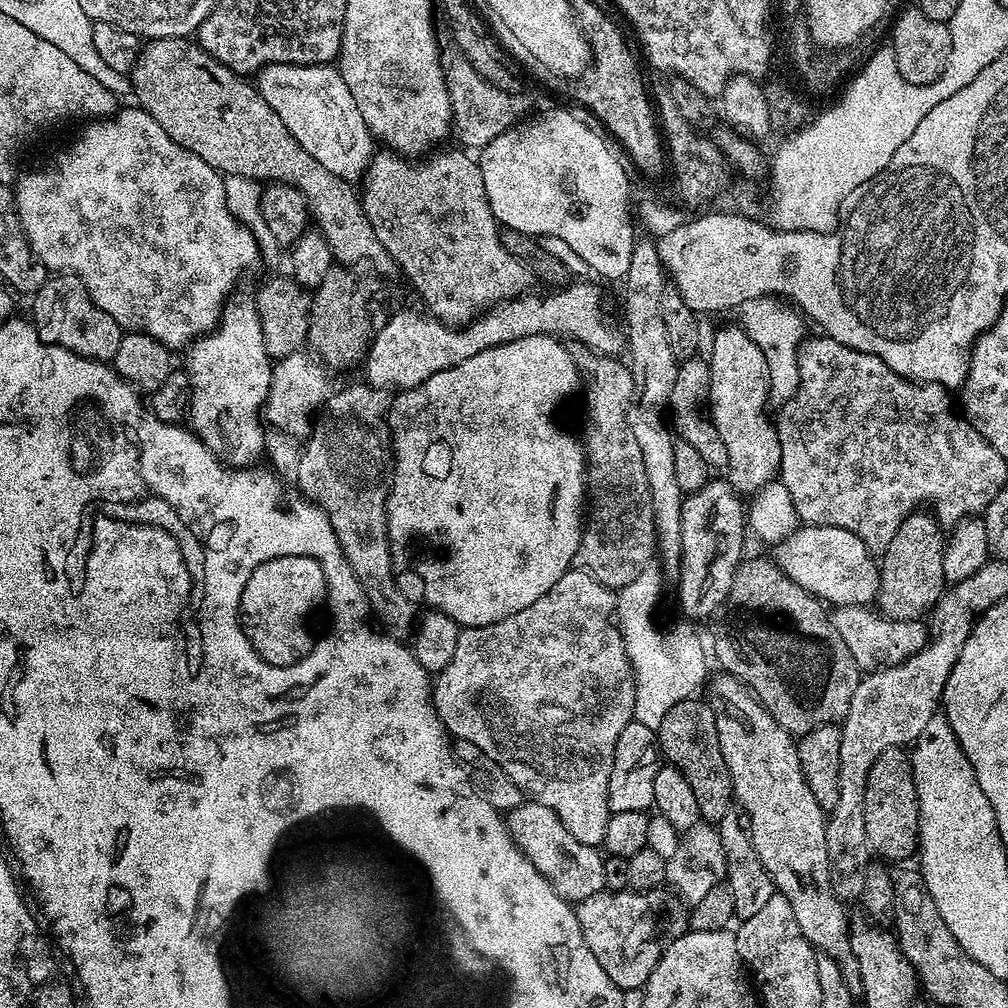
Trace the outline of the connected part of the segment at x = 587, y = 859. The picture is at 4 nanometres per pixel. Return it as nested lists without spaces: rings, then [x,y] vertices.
[[[528,798],[506,814],[506,823],[512,841],[526,854],[526,858],[530,858],[530,862],[534,862],[536,869],[564,900],[579,902],[582,898],[590,898],[590,894],[605,891],[605,857],[601,849],[586,842],[578,842],[578,838],[574,838],[574,834],[562,826],[554,810]]]

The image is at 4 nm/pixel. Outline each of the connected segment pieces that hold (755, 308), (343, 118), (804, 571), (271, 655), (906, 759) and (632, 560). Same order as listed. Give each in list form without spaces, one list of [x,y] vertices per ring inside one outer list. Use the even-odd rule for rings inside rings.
[[[759,296],[741,304],[738,315],[740,315],[739,327],[743,328],[748,337],[763,350],[768,363],[768,404],[772,406],[787,404],[789,398],[798,390],[800,381],[798,350],[806,339],[805,321],[801,313],[783,299]]]
[[[267,64],[260,69],[254,80],[262,98],[282,118],[286,130],[298,138],[298,146],[306,150],[330,174],[338,174],[338,178],[349,182],[360,182],[368,170],[368,164],[374,155],[374,137],[368,131],[366,122],[362,122],[362,114],[358,111],[358,102],[354,102],[354,94],[350,94],[350,86],[340,76],[339,67],[332,64]]]
[[[804,524],[790,533],[787,540],[779,541],[774,551],[777,566],[825,605],[868,606],[875,601],[880,585],[880,569],[874,553],[864,545],[862,538],[858,538],[858,534],[850,530],[842,530],[838,526]]]
[[[278,554],[278,558],[268,558],[254,564],[248,573],[246,587],[242,590],[239,610],[240,624],[246,630],[246,639],[256,640],[256,656],[260,656],[260,660],[268,660],[268,664],[276,664],[276,668],[296,668],[296,664],[304,664],[304,660],[316,652],[322,635],[320,626],[326,622],[324,592],[326,576],[314,568],[314,562],[298,558],[298,554]],[[302,570],[307,570],[305,576],[300,573]]]
[[[903,747],[890,748],[882,752],[880,757],[874,762],[874,766],[870,766],[870,774],[864,783],[864,813],[866,814],[866,838],[868,839],[868,846],[881,861],[904,860],[900,862],[908,862],[911,861],[908,860],[911,856],[913,859],[917,855],[918,845],[920,843],[920,803],[918,802],[918,794],[916,793],[916,778],[912,775],[912,761],[909,753]]]
[[[573,343],[570,351],[576,360],[576,369],[580,371],[582,377],[582,392],[584,388],[584,436],[582,435],[582,447],[584,450],[584,467],[586,469],[586,523],[583,525],[580,534],[580,545],[576,551],[575,563],[583,571],[589,572],[598,582],[602,582],[607,588],[619,590],[627,583],[633,582],[639,572],[646,566],[651,565],[654,560],[654,553],[658,548],[658,537],[656,534],[656,519],[654,518],[654,506],[652,505],[652,495],[650,494],[650,482],[646,478],[646,466],[642,462],[642,449],[638,447],[638,438],[634,438],[634,433],[630,431],[628,421],[628,408],[632,405],[632,395],[634,394],[634,378],[632,371],[628,369],[627,363],[623,359],[614,356],[603,356],[600,352],[594,352],[584,344]]]

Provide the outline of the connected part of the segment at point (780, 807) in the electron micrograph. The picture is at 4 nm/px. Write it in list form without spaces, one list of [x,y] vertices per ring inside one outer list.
[[[719,675],[711,677],[706,688],[706,696],[716,715],[722,758],[726,758],[726,766],[730,770],[735,799],[739,807],[740,804],[744,807],[743,815],[746,817],[746,827],[751,835],[754,850],[766,874],[772,879],[773,889],[782,898],[786,898],[786,902],[790,902],[790,910],[794,910],[794,922],[798,922],[798,930],[802,930],[802,934],[819,953],[838,962],[838,970],[842,970],[842,979],[846,981],[853,998],[863,997],[862,970],[858,970],[858,958],[854,958],[848,937],[850,916],[844,913],[845,905],[836,897],[830,886],[830,862],[826,850],[826,812],[814,798],[814,794],[810,794],[810,786],[806,786],[806,778],[798,762],[797,741],[791,732],[778,726],[776,719],[757,700],[756,693],[749,685],[743,684],[737,676]]]

